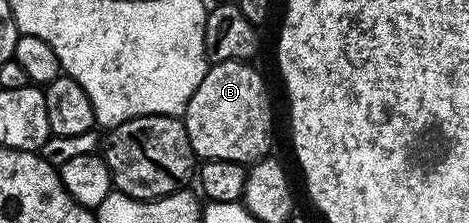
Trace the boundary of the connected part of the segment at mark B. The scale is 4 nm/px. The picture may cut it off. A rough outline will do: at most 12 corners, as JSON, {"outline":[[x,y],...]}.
{"outline":[[244,61],[210,64],[183,120],[206,161],[270,152],[273,109]]}

